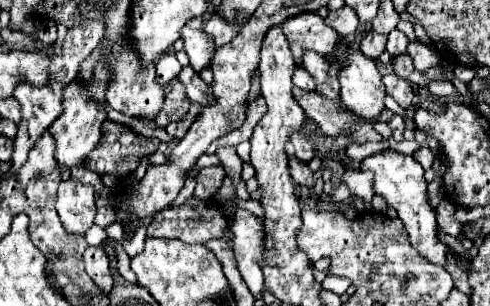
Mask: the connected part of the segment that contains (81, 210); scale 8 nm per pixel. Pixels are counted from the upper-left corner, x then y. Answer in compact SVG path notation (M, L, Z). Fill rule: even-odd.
M74 178L60 182L56 212L62 220L62 226L72 234L86 234L96 216L94 200L94 188L90 184L82 184Z

